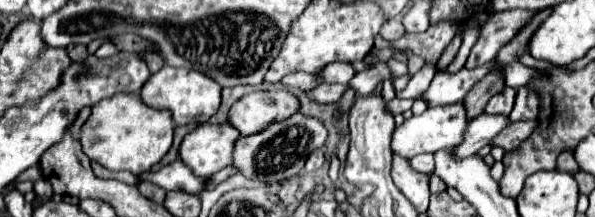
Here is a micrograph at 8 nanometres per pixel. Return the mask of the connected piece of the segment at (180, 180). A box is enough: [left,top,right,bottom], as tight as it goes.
[139,160,205,194]

